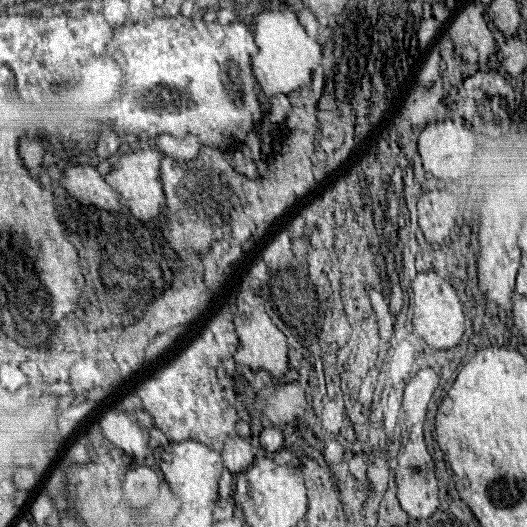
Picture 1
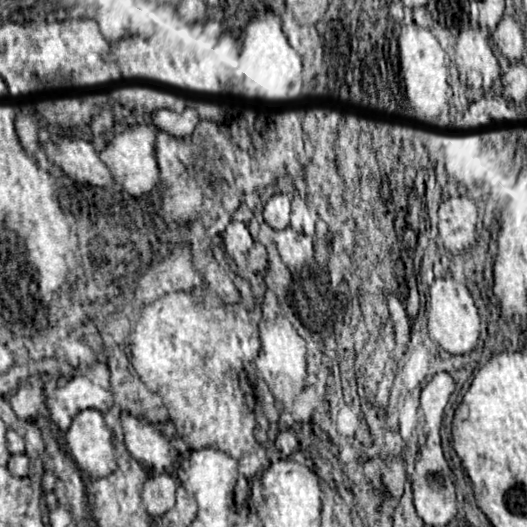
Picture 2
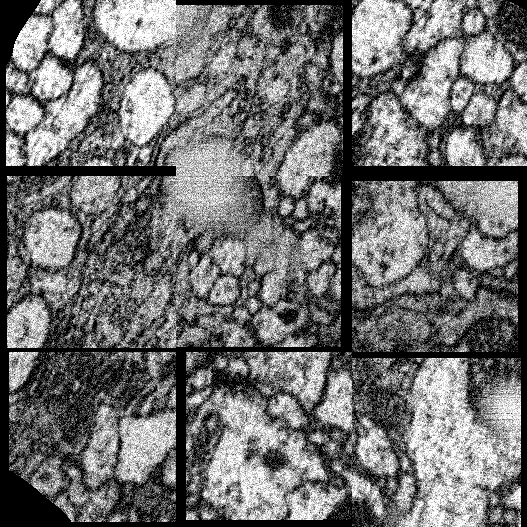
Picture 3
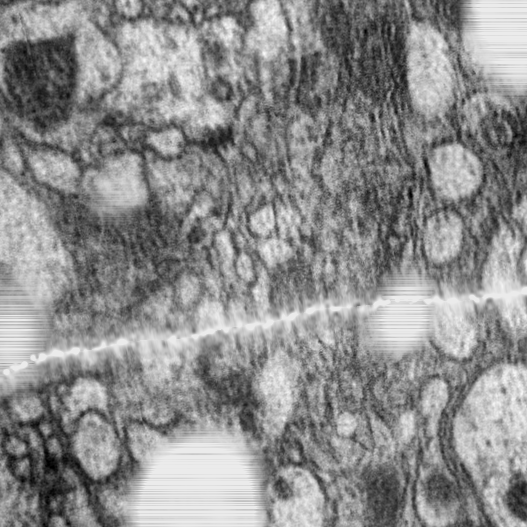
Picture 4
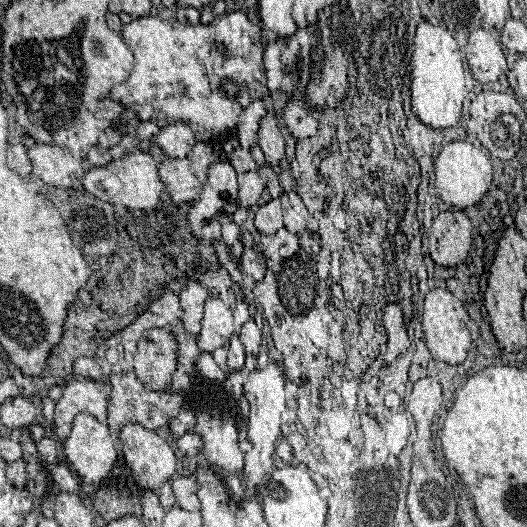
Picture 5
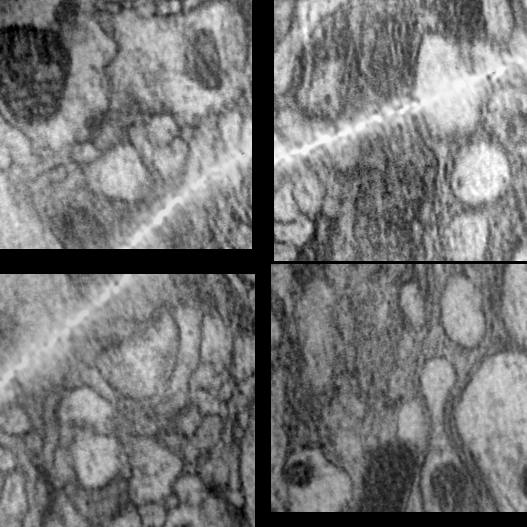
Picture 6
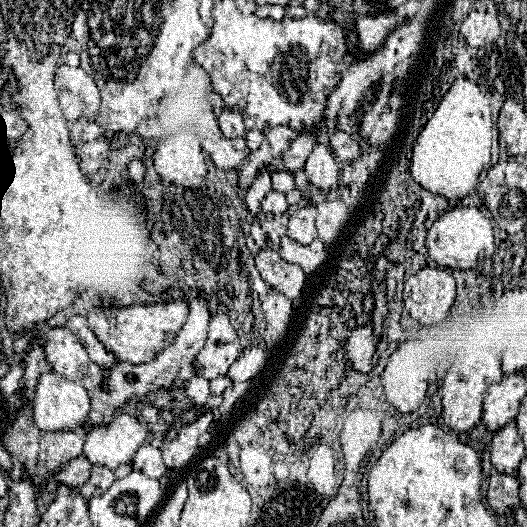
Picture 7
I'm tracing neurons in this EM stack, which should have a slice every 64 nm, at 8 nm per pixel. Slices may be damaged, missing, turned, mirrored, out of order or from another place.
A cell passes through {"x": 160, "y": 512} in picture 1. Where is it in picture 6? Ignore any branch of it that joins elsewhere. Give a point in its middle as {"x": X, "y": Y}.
{"x": 191, "y": 489}

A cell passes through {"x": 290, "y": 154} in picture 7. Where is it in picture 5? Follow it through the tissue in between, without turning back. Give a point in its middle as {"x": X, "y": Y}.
{"x": 248, "y": 124}

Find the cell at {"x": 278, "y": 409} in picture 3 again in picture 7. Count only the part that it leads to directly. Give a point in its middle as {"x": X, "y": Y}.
{"x": 231, "y": 123}

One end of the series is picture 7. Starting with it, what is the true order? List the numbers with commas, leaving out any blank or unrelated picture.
7, 6, 5, 4, 3, 2, 1

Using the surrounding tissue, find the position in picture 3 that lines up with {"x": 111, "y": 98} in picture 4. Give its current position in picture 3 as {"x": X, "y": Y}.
{"x": 310, "y": 475}

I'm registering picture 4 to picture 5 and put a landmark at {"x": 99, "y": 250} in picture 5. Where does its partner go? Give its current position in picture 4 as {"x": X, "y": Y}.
{"x": 92, "y": 252}

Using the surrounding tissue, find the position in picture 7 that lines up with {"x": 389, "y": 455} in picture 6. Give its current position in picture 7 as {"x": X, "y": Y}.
{"x": 294, "y": 490}

